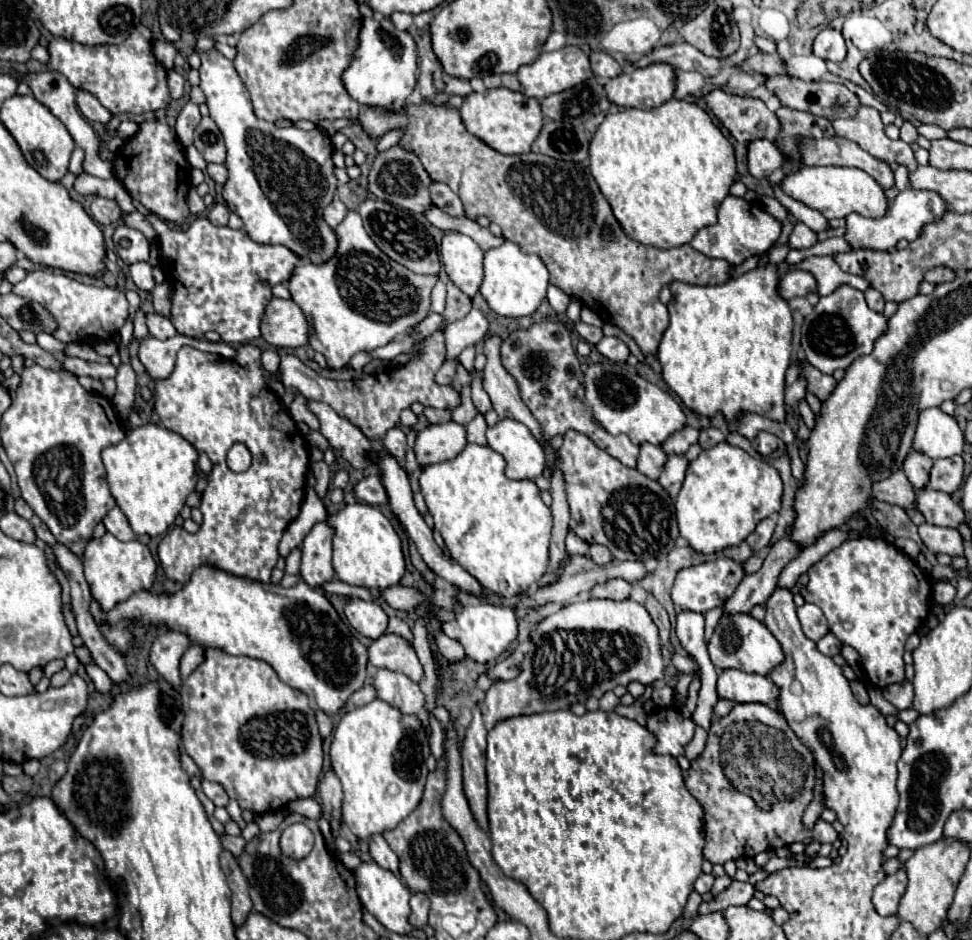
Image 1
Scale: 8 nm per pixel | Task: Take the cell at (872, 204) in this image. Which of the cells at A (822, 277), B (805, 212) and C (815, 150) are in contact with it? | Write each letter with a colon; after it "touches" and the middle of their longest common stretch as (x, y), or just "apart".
A: apart
B: touches (801, 202)
C: touches (851, 167)

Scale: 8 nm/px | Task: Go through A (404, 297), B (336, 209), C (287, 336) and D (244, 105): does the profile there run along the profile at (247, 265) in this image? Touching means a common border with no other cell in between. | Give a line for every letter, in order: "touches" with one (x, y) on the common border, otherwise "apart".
A: touches (292, 271)
B: apart
C: touches (262, 317)
D: touches (271, 244)

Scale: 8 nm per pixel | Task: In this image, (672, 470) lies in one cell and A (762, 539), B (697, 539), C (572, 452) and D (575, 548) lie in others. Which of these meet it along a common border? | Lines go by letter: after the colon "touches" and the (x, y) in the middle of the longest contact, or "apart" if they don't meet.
A: apart
B: touches (682, 481)
C: touches (665, 490)
D: apart

